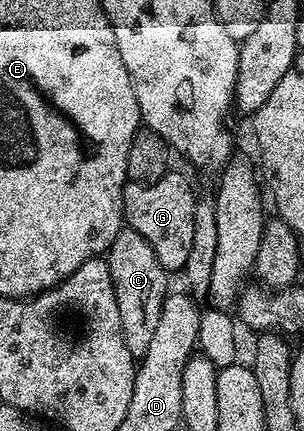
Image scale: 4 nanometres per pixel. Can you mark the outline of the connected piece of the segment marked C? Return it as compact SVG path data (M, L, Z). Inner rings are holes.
M128 226L122 227L121 233L109 247L107 259L111 270L111 282L115 286L115 302L119 306L123 342L127 342L127 350L131 350L135 358L140 358L147 354L147 346L151 346L151 338L159 327L159 314L163 314L163 302L171 288L170 277L165 267L159 262L159 258L155 258L155 250L151 250L147 238L143 238L143 234L139 234L134 228Z

